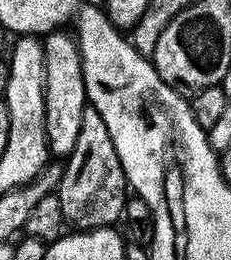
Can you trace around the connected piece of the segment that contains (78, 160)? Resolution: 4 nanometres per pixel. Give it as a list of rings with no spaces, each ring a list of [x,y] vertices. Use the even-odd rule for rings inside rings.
[[[87,106],[82,112],[82,129],[78,132],[78,141],[74,143],[74,152],[70,152],[63,167],[64,175],[58,195],[65,223],[76,232],[115,227],[123,219],[130,187],[118,160],[118,152],[114,152],[114,140],[110,140],[110,132],[93,106]]]

